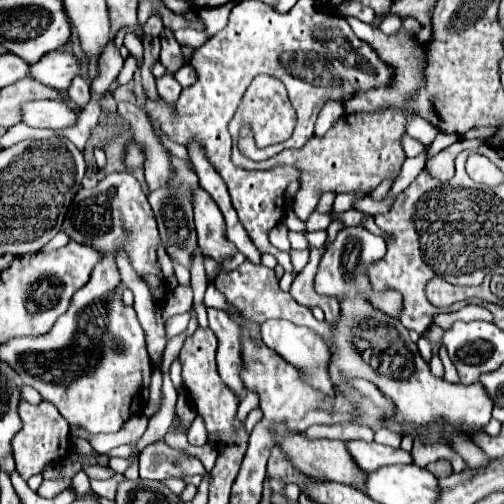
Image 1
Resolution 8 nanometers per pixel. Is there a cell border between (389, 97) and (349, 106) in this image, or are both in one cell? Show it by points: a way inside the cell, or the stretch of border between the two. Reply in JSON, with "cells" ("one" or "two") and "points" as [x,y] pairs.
{"cells":"one","points":[[366,106]]}

